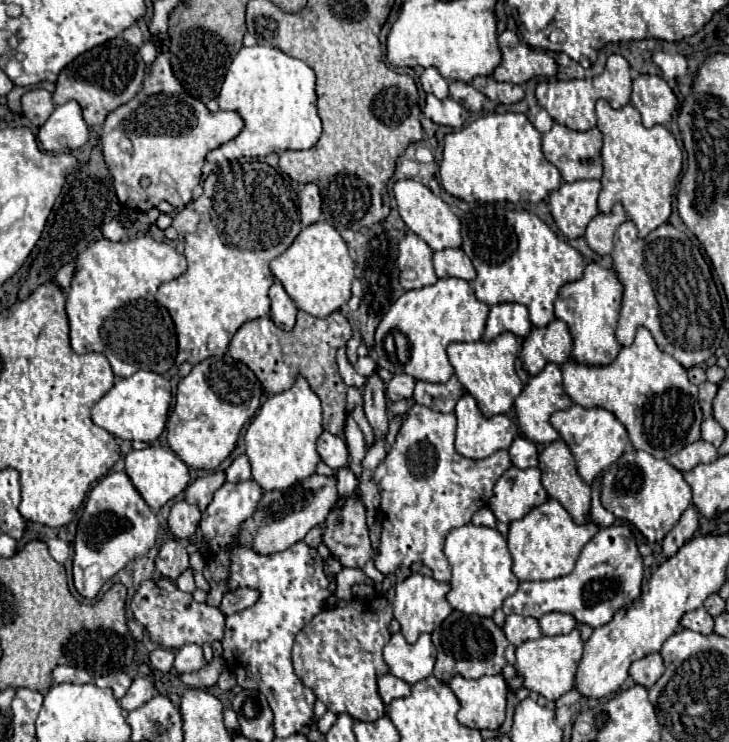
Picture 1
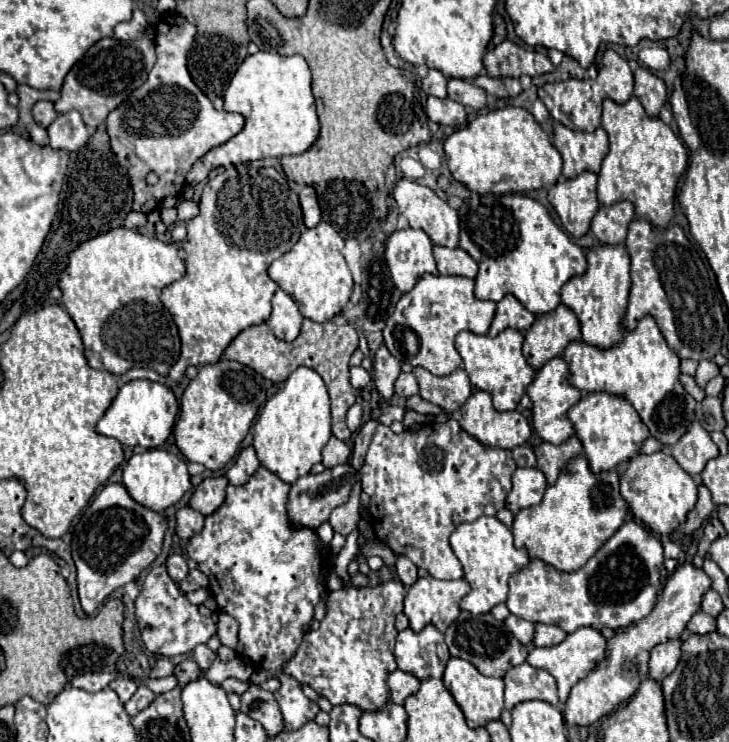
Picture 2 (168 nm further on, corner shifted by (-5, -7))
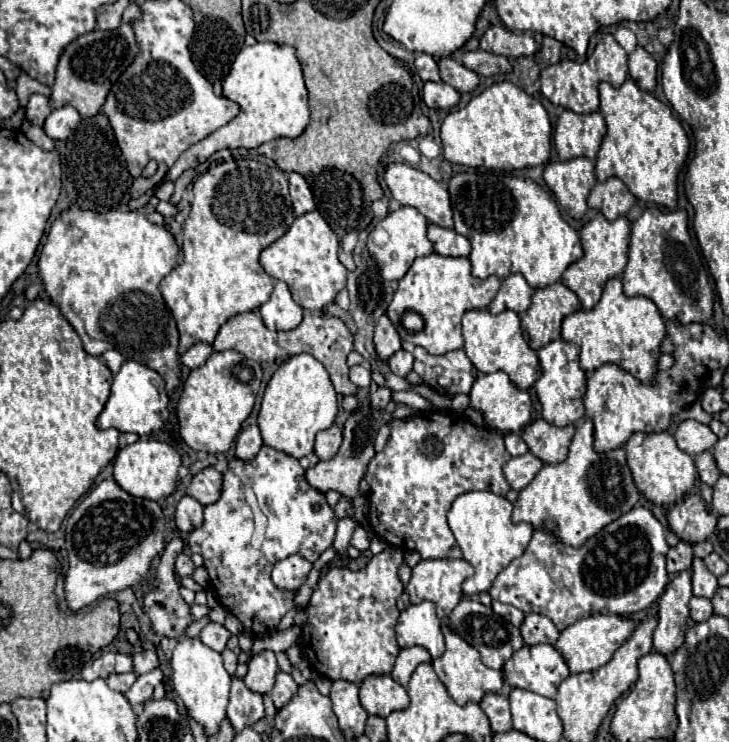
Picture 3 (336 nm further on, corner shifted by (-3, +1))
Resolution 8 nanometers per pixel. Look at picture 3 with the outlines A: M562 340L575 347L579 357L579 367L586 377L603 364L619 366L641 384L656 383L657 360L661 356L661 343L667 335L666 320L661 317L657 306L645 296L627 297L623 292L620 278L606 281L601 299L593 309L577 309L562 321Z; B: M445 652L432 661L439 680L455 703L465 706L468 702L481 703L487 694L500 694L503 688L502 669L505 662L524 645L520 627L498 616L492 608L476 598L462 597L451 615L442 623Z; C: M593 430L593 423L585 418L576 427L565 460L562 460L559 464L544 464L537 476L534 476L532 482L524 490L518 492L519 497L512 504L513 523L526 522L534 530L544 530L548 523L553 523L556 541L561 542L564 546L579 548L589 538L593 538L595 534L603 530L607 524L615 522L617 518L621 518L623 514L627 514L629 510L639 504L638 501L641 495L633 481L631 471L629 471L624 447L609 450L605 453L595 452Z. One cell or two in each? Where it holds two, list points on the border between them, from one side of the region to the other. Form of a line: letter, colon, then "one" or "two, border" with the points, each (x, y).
A: one
B: two, border (445, 622), (479, 654), (480, 661), (484, 665), (501, 671)
C: one

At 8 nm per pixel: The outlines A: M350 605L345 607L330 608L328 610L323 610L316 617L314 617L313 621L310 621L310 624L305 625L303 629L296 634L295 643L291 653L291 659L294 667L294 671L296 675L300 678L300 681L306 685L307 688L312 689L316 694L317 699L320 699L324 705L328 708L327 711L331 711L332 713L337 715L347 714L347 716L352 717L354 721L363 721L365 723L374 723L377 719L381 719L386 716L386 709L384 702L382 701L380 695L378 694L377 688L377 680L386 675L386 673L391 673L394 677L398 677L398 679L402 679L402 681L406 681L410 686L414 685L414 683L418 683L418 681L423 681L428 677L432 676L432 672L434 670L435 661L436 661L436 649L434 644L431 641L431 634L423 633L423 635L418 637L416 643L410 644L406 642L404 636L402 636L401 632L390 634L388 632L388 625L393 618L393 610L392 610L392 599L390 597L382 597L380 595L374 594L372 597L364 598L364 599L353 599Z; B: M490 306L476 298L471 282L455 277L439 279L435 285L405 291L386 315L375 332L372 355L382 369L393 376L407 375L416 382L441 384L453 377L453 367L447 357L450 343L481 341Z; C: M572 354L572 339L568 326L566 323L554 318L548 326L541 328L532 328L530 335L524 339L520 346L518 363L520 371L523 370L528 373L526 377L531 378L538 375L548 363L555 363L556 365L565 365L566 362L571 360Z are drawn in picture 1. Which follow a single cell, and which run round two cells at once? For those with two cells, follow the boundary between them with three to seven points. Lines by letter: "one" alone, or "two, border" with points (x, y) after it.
A: two, border (391, 634), (382, 650), (382, 657), (389, 671)
B: one
C: one

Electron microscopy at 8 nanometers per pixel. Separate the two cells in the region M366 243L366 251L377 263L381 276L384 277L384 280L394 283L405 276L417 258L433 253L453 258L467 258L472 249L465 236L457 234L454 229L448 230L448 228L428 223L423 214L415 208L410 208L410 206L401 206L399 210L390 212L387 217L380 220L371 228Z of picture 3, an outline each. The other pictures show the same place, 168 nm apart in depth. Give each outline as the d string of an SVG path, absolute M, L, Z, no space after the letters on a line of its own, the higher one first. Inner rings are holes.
M401 206L399 210L390 212L371 228L366 241L366 251L377 263L384 280L398 282L417 258L434 253L433 244L427 238L427 230L428 221L425 216L410 206Z
M428 223L427 238L433 244L434 253L440 256L453 258L470 256L472 247L469 240L465 236L457 234L454 229L448 230L448 228Z

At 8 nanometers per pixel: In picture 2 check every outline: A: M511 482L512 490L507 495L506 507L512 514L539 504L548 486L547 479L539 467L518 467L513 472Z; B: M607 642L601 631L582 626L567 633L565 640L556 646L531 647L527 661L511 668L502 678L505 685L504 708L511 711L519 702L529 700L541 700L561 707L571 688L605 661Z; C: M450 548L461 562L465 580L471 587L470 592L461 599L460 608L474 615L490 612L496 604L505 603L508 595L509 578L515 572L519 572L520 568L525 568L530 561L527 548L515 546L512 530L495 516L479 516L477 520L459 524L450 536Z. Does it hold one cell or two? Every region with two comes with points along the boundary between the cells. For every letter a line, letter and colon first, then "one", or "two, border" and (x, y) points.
A: one
B: two, border (526, 662), (535, 667), (543, 668), (554, 679), (558, 700), (561, 703)
C: one

